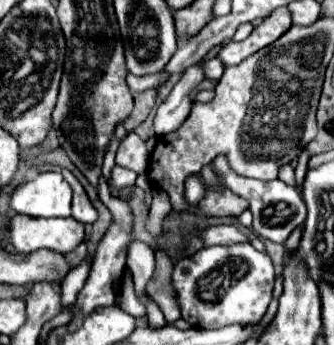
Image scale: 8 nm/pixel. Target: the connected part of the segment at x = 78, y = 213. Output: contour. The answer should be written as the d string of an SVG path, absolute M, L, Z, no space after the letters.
M63 169L61 173L73 189L73 217L81 223L95 223L99 215L97 215L97 209L93 207L93 203L89 201L83 185L77 181L77 177L69 169Z

